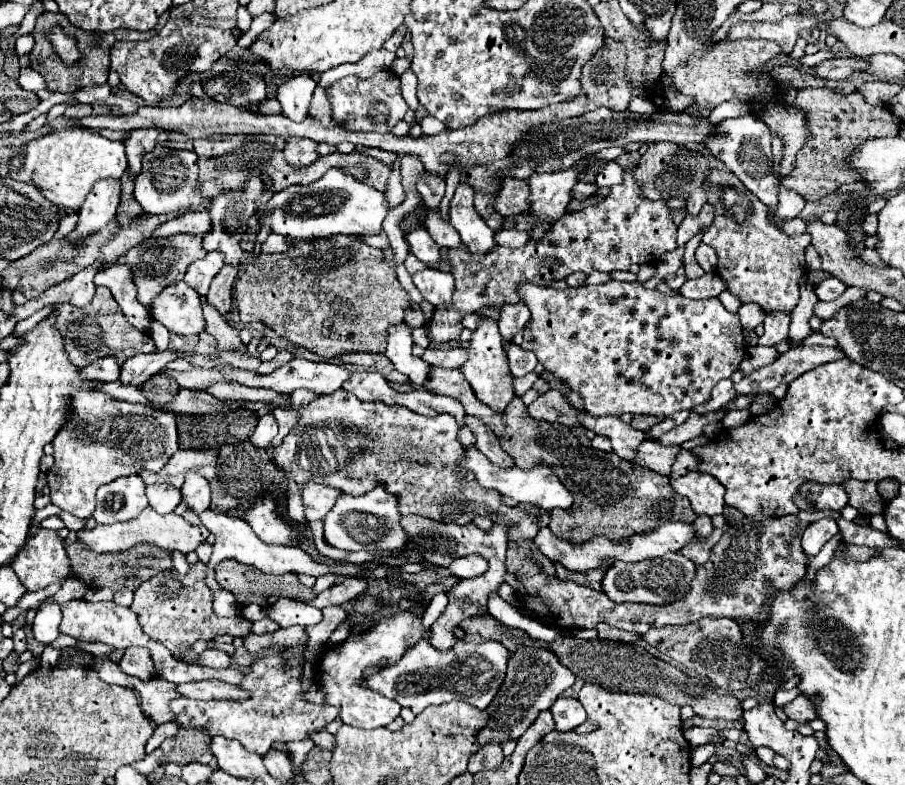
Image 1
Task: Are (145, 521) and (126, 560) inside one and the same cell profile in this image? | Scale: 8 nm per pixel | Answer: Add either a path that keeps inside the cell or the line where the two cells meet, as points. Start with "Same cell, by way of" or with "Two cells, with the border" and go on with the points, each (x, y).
Two cells, with the border (88, 550), (94, 551), (96, 554), (116, 553), (131, 549), (135, 545), (150, 543), (172, 552)

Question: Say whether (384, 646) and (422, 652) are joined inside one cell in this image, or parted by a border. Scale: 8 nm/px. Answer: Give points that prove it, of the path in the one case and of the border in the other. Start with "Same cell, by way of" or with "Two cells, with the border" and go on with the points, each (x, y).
Two cells, with the border (363, 680), (366, 679), (366, 676), (373, 673), (375, 669), (400, 661), (407, 652), (407, 649), (415, 646), (425, 636)

